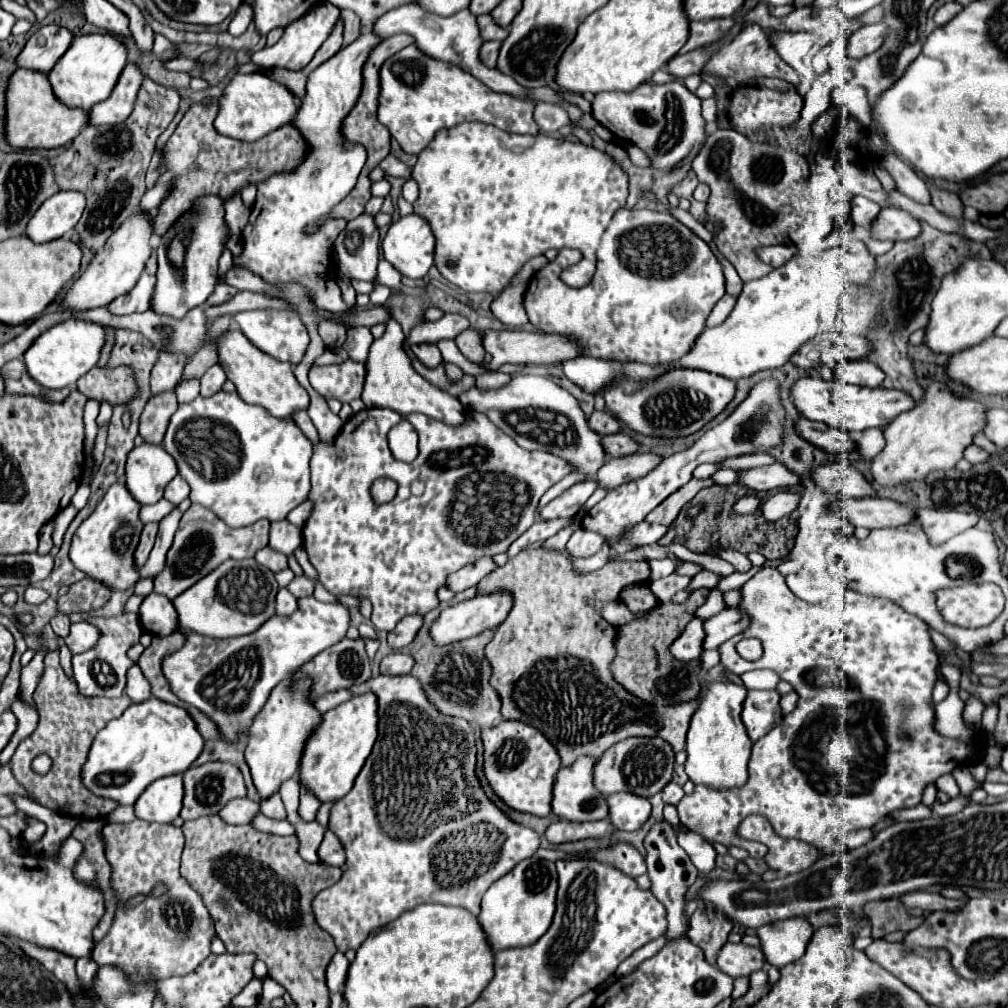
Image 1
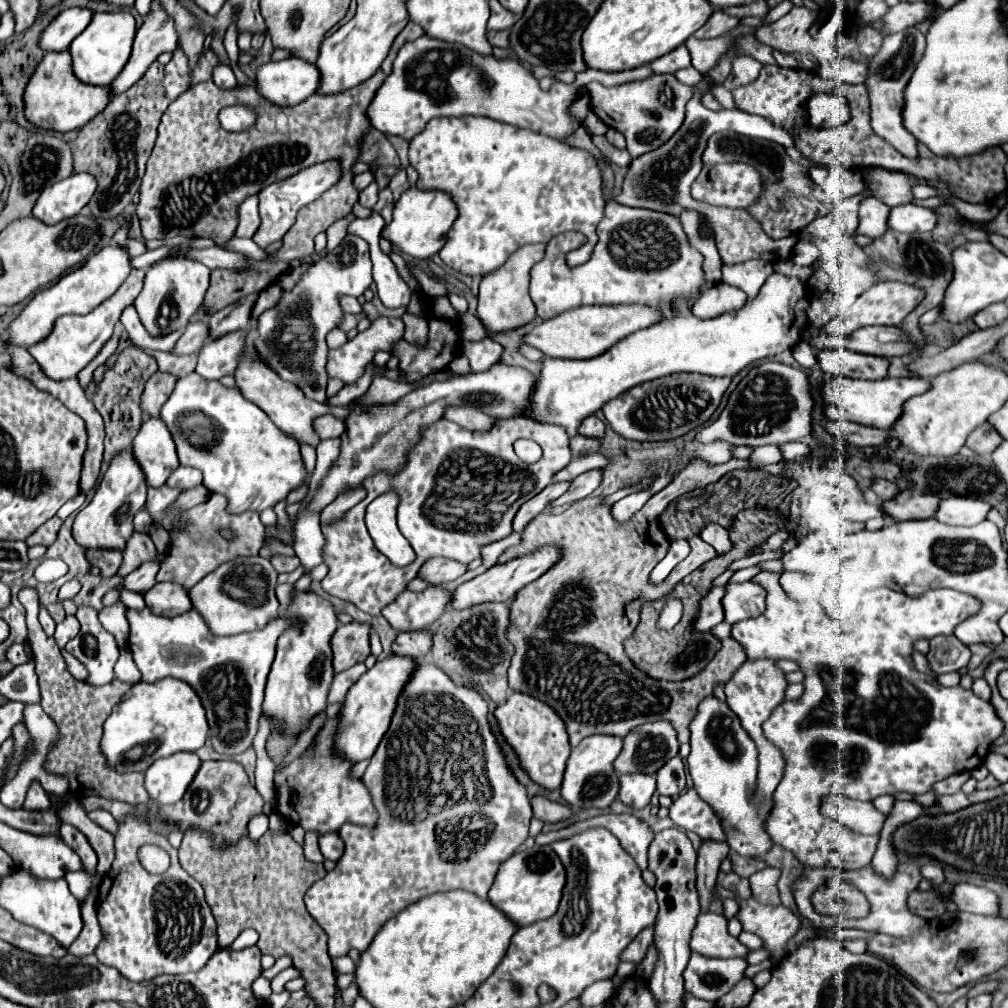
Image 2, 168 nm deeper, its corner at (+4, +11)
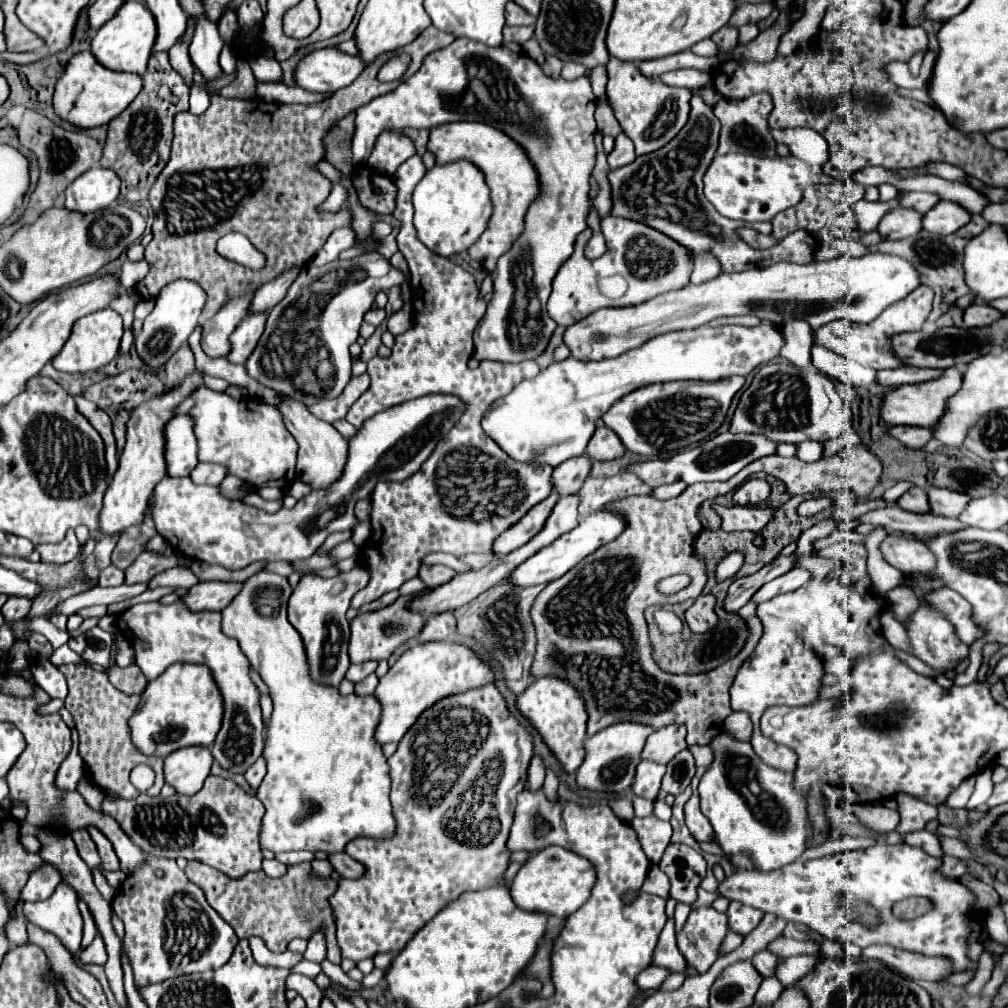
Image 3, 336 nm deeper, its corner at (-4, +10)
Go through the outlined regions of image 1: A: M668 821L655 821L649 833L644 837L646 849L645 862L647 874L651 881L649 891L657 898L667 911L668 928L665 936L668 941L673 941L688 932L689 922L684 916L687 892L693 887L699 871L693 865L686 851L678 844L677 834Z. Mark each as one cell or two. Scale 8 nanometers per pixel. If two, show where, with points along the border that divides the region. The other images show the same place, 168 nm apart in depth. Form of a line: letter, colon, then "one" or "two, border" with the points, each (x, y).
A: one

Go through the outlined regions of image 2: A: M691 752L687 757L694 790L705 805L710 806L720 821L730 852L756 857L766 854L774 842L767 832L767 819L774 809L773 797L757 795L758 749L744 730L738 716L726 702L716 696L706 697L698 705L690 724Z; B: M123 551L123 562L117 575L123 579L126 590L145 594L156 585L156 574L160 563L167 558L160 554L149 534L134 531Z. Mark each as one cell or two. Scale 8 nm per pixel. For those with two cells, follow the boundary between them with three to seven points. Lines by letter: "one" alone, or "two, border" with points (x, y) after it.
A: one
B: two, border (160, 562), (158, 560), (145, 561), (122, 578)

